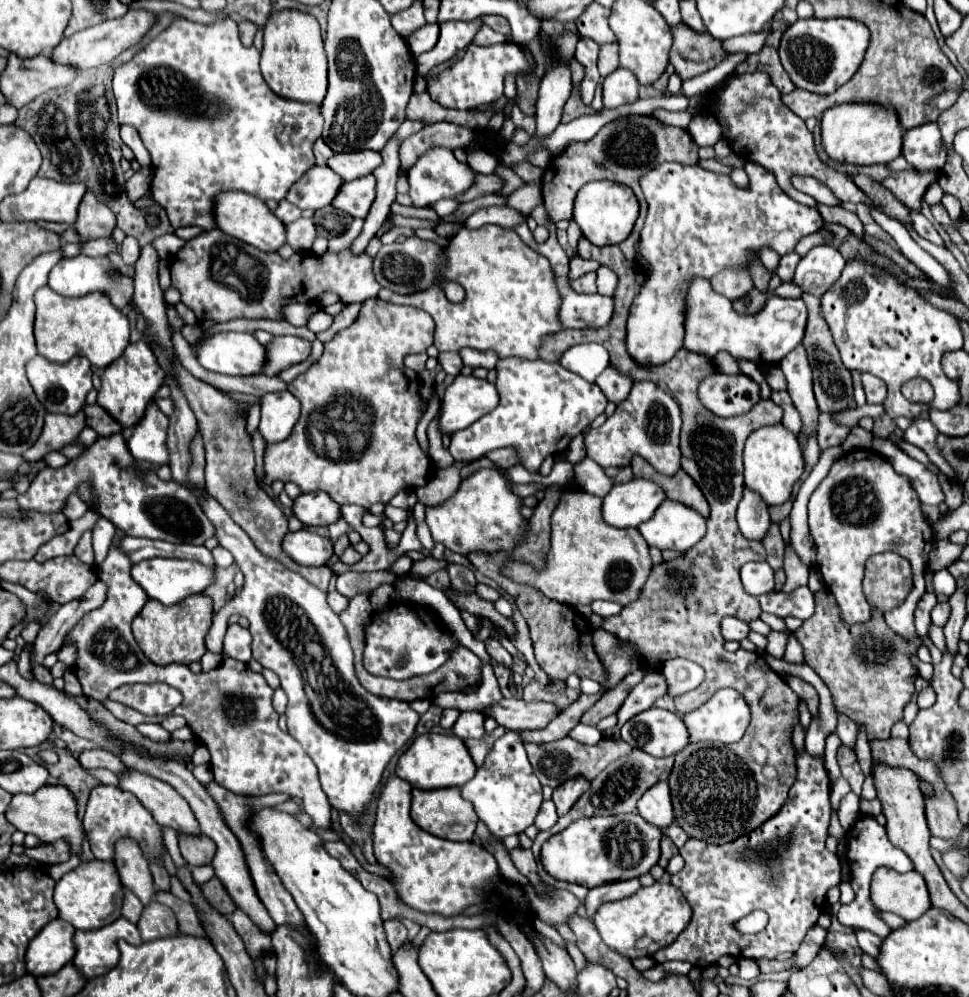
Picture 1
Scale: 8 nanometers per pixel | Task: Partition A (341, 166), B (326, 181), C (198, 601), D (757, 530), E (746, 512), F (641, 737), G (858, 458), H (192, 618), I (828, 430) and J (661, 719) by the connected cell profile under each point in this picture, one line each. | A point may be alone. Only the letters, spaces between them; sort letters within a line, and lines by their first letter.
A
B
C H
D E
F J
G
I

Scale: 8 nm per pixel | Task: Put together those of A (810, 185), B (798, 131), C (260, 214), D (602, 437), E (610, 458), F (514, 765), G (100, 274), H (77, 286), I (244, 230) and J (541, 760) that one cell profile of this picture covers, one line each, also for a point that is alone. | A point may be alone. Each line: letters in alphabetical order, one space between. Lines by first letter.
A
B
C I
D E
F
G H
J

